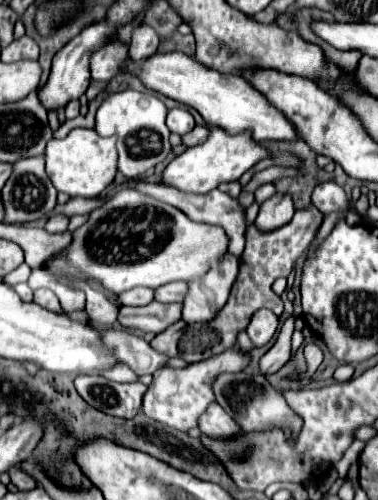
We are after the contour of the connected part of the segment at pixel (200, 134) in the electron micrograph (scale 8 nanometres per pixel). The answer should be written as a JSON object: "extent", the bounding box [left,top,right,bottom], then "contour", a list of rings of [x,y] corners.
{"extent":[183,126,207,148],"contour":[[[195,126],[189,134],[183,136],[183,144],[185,144],[187,148],[191,148],[191,146],[201,144],[205,138],[207,138],[207,128],[205,128],[205,126]]]}

